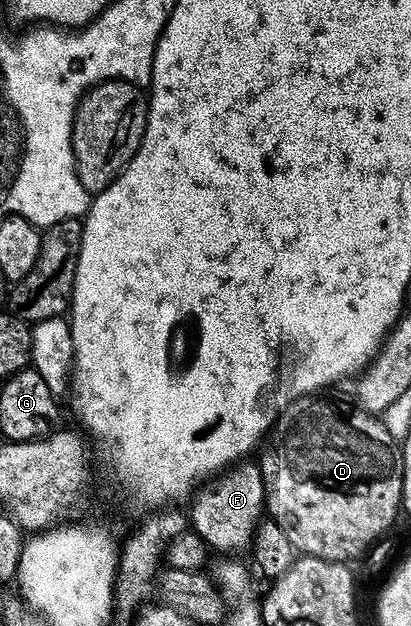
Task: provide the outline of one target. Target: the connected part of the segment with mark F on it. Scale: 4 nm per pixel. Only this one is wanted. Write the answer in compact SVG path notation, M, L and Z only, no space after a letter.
M252 461L241 462L225 471L211 485L205 486L195 496L194 502L190 523L195 533L205 541L210 540L213 552L224 551L220 553L228 557L239 556L239 551L247 547L249 550L255 544L256 531L266 515L263 470L257 464L255 467Z

